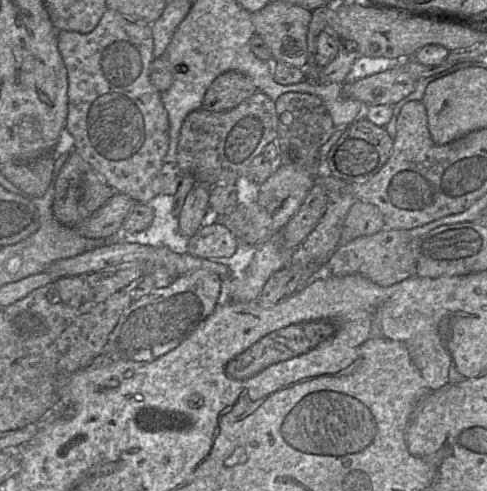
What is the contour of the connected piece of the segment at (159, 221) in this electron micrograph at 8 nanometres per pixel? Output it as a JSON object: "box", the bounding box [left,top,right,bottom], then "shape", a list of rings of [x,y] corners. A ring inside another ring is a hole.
{"box":[109,194,188,253],"shape":[[[158,194],[148,204],[154,211],[152,223],[143,231],[118,231],[109,243],[139,243],[165,246],[175,253],[188,253],[188,237],[179,231],[179,218],[173,215],[174,195]]]}

